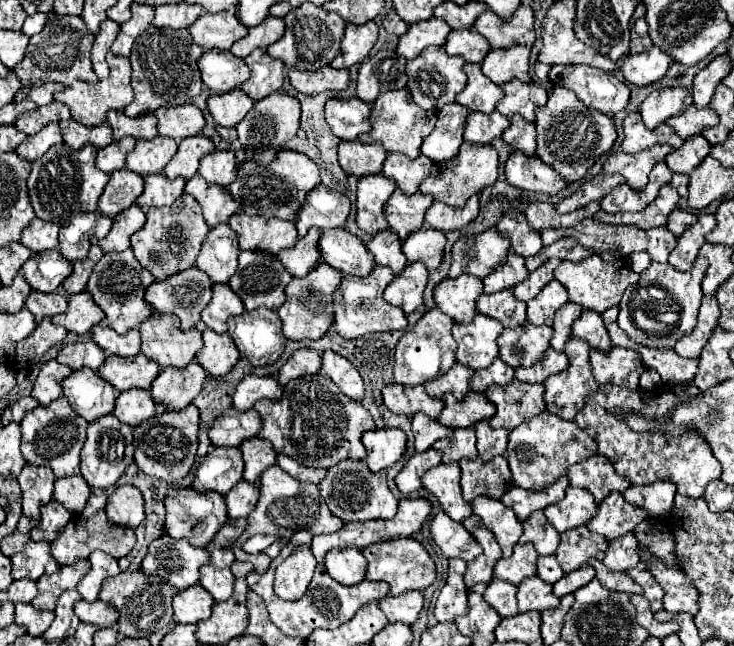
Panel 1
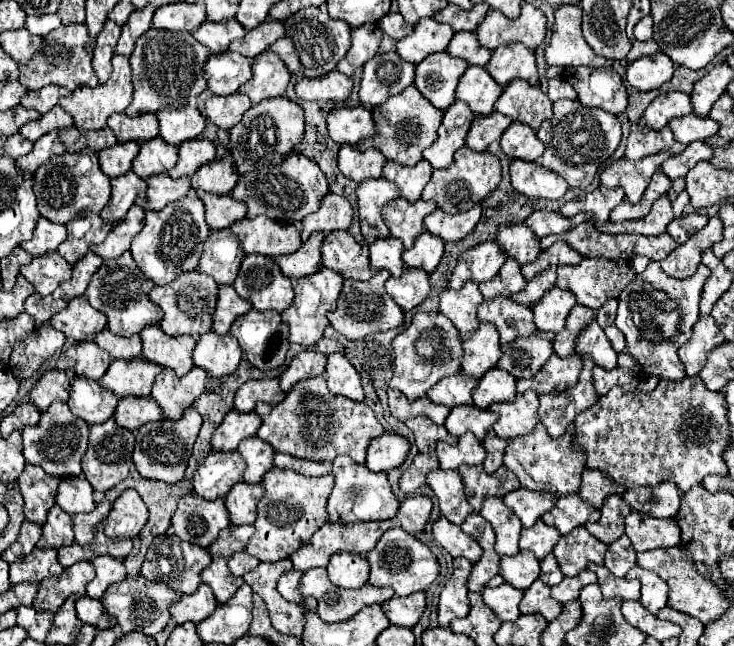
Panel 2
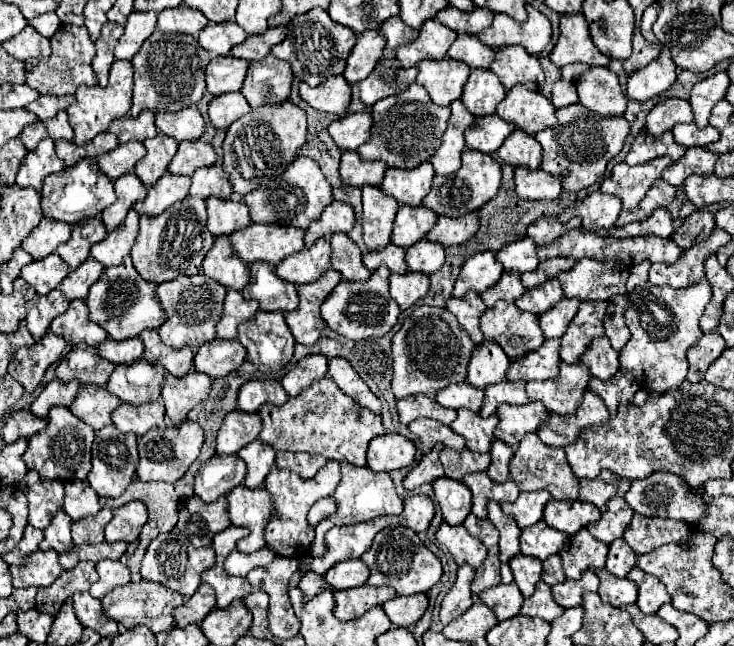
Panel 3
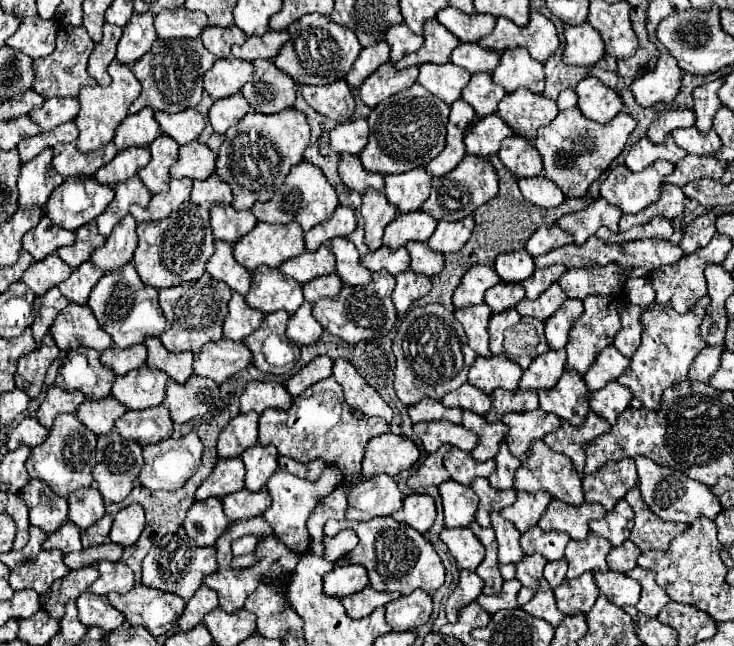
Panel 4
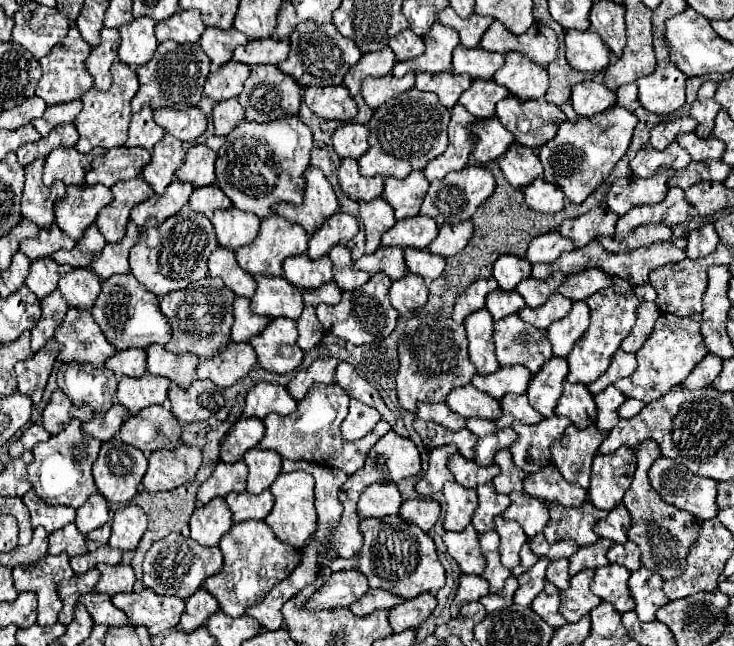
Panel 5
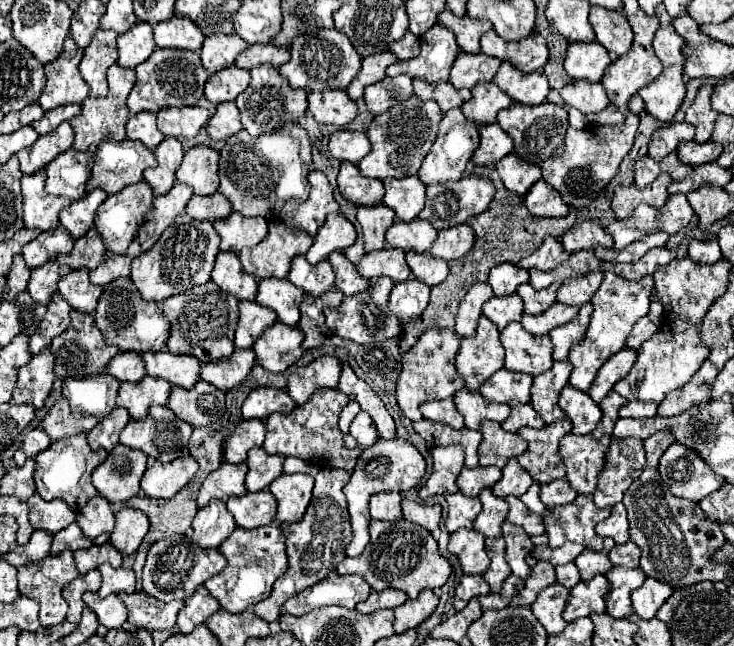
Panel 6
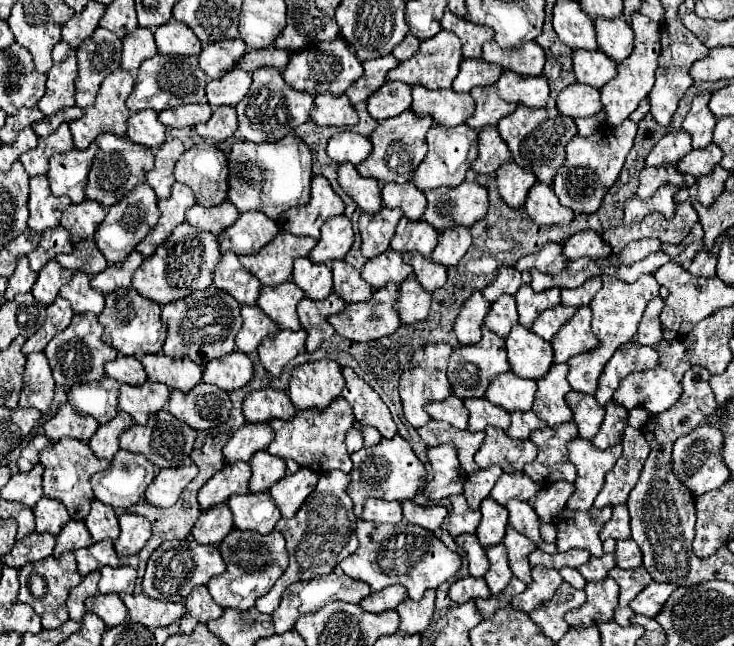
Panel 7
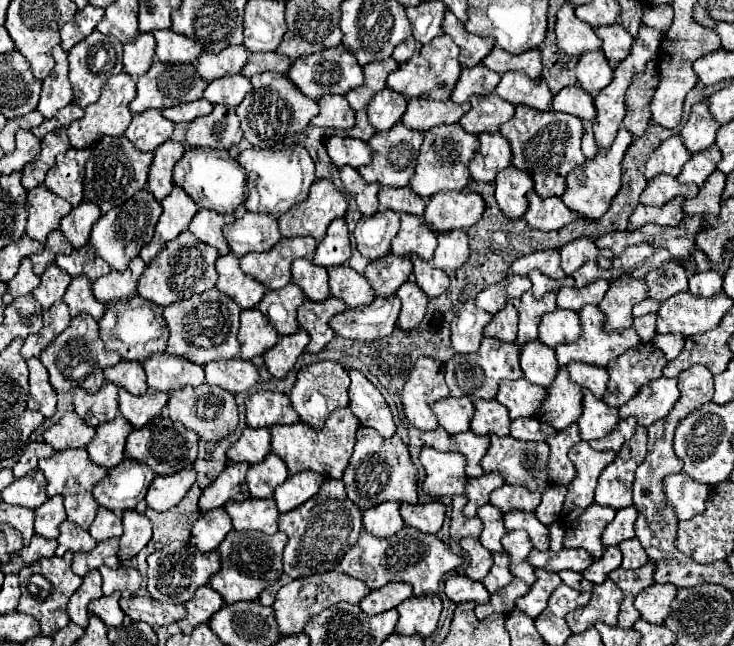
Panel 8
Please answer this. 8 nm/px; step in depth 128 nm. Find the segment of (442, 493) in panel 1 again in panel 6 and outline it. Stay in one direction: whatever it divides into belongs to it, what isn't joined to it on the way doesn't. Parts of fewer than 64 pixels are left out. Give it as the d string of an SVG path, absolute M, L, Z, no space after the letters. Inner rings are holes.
M462 492L456 494L446 494L448 500L448 520L446 520L446 528L448 532L456 532L460 528L472 530L474 528L474 520L482 510L480 500L472 500L466 498Z

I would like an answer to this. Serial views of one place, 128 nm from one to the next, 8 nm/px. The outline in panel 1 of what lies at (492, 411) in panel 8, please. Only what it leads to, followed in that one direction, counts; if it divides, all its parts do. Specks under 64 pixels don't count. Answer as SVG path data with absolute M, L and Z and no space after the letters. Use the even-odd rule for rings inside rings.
M454 364L444 376L438 376L436 380L430 380L424 384L426 392L434 398L444 398L446 394L452 394L456 400L462 400L470 392L470 378L472 378L472 368L464 368L462 364Z

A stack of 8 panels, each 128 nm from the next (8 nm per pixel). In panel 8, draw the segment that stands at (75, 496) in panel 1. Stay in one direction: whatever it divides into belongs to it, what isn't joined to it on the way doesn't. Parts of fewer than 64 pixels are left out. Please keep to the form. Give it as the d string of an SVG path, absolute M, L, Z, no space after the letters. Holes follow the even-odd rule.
M98 508L96 518L94 518L88 532L96 540L120 538L122 536L122 518L118 514L114 514L114 512L108 512L106 508Z

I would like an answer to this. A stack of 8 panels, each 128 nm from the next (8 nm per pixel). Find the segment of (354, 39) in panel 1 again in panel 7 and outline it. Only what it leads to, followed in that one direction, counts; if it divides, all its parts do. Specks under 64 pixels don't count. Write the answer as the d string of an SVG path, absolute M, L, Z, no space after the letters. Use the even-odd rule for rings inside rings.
M386 54L376 60L366 60L362 78L356 80L356 84L352 84L352 88L348 88L348 92L346 92L352 106L368 100L380 88L380 84L386 82L386 72L396 68L396 64L398 64L398 60L392 54Z

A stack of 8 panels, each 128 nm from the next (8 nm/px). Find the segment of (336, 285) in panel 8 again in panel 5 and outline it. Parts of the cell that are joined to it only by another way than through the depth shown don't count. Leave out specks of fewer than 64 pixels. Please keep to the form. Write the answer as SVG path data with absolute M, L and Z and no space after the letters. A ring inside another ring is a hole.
M336 246L330 252L330 260L332 260L332 268L334 268L334 282L338 284L340 290L356 290L362 284L368 282L368 274L360 272L354 268L352 258L350 258L350 250L346 246Z

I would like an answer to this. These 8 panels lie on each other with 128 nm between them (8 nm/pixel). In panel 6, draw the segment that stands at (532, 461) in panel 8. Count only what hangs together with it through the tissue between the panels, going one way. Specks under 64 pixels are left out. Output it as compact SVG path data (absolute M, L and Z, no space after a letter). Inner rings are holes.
M486 422L480 426L480 432L484 436L480 448L478 448L478 458L480 466L498 466L504 468L508 460L520 456L526 450L526 442L518 434L504 432L500 424L496 422Z

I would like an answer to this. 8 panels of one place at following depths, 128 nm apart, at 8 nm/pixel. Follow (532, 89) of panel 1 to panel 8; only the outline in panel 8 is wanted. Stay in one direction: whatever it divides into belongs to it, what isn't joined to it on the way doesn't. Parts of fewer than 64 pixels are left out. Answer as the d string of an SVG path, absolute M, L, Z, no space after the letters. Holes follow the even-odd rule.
M516 106L514 118L500 126L500 134L512 146L514 166L530 174L534 180L534 190L544 198L562 196L566 190L566 176L586 162L580 150L584 122L572 114L536 112L528 106Z

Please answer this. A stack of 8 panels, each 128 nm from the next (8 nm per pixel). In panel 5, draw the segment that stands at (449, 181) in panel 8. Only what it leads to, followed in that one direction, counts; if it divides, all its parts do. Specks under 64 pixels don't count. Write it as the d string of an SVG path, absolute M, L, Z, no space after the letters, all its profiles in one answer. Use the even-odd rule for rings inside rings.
M460 104L452 108L452 118L448 124L448 148L444 154L426 164L424 176L428 178L428 182L444 178L450 172L460 172L468 166L474 148L474 138L470 128L474 122L476 118L468 114L466 108L460 108Z

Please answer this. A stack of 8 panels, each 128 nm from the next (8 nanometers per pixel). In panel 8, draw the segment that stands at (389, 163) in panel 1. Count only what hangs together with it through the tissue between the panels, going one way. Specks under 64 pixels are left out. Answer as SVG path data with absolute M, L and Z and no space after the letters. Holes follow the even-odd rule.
M408 186L404 188L380 188L378 194L380 206L394 210L394 212L408 212L408 214L418 214L422 216L426 210L426 200L410 192Z

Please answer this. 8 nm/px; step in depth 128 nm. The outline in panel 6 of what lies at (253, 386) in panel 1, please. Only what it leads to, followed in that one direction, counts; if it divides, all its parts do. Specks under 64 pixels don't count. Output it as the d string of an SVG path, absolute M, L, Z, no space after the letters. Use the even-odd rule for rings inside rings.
M256 388L248 394L244 406L242 406L242 414L246 420L250 418L258 418L258 420L266 420L270 414L280 412L280 414L290 414L296 408L294 400L288 396L286 390L278 390L278 388Z

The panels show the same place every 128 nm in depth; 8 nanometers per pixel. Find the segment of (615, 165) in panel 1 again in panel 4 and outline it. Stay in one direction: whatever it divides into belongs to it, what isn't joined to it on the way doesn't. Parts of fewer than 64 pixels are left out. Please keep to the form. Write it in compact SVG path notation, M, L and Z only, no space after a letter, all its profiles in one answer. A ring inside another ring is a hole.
M658 160L644 172L630 172L624 164L616 166L600 186L600 196L624 214L636 214L660 198L664 176L674 172L674 164Z

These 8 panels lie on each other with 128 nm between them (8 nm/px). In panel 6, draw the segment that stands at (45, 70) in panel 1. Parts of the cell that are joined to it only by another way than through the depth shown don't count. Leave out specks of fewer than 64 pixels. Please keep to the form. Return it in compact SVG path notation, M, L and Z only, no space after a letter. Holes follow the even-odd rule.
M66 38L60 56L52 64L44 66L46 86L38 100L44 112L64 104L82 104L86 100L90 88L78 72L80 60L82 50L74 44L72 38Z

